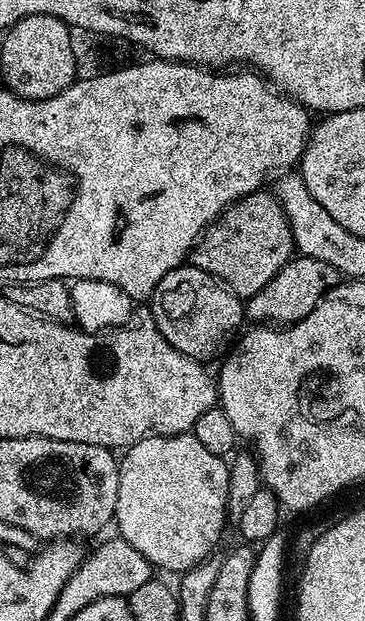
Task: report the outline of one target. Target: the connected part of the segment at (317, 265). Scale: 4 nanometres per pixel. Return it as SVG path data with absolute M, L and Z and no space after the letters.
M293 256L280 269L278 276L262 288L253 298L247 299L246 314L256 324L291 324L310 316L314 308L324 299L324 294L341 281L342 276L323 260L310 260L303 256Z

